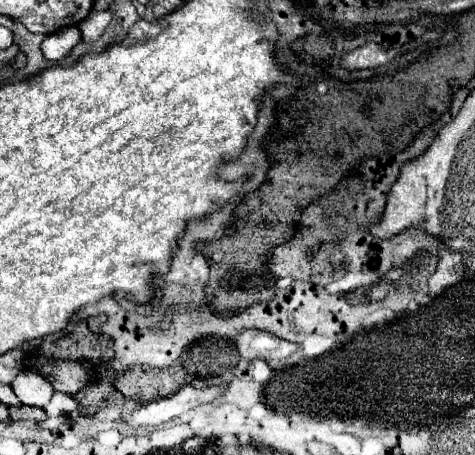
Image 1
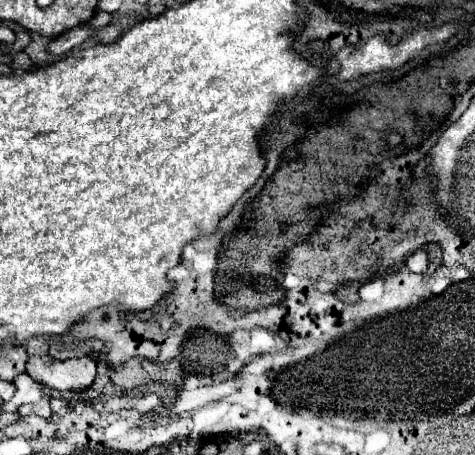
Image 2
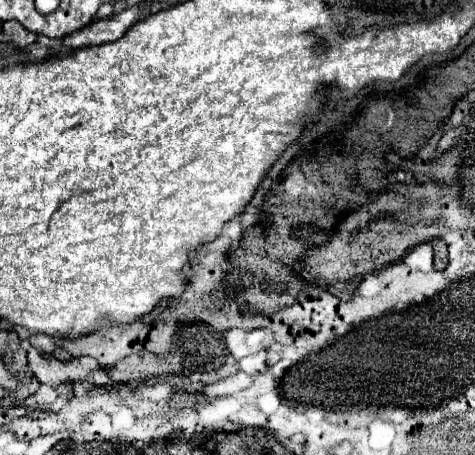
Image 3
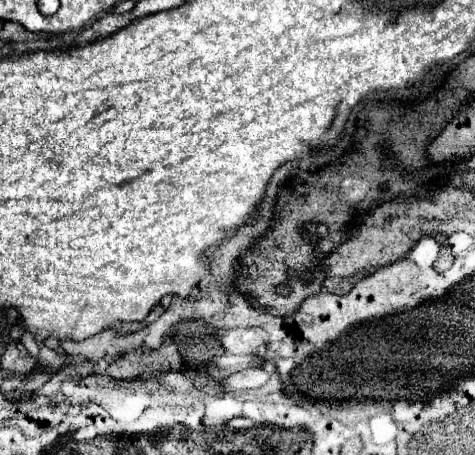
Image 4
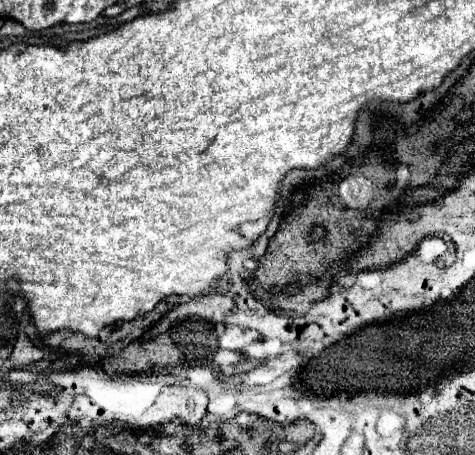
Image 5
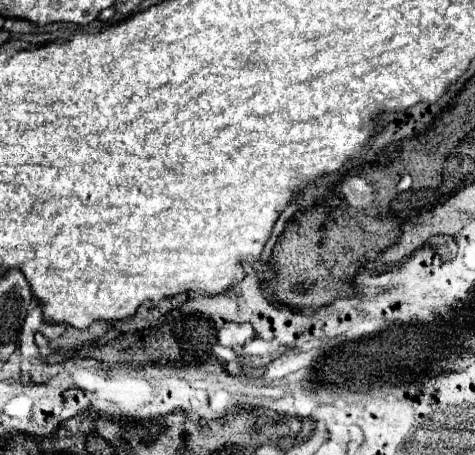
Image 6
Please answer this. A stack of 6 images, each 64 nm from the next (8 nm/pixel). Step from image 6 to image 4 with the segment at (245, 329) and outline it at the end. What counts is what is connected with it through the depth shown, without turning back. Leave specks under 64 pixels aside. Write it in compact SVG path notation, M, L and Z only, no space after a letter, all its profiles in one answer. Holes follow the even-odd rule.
M232 328L232 330L226 330L222 338L224 348L232 354L254 354L256 348L266 342L268 342L268 334L260 328L250 328L250 330Z

